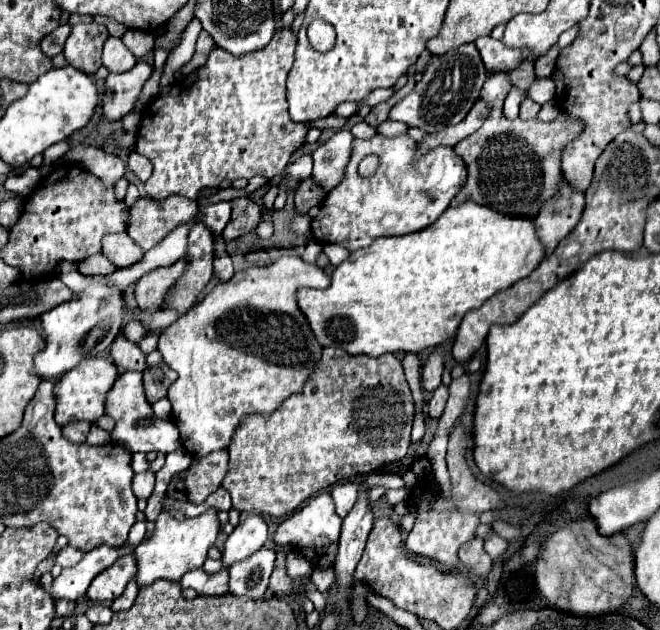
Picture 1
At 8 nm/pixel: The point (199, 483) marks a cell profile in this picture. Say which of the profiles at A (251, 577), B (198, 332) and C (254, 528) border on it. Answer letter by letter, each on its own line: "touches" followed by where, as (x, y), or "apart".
A: apart
B: touches (210, 452)
C: apart

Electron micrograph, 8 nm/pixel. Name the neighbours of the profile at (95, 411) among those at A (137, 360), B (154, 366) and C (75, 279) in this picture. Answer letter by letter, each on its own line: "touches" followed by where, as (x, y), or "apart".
A: touches (114, 364)
B: apart
C: touches (79, 363)

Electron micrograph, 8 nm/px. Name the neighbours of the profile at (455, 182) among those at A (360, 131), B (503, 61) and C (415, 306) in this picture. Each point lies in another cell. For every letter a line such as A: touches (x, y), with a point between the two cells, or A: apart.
A: touches (366, 139)
B: apart
C: touches (402, 235)

